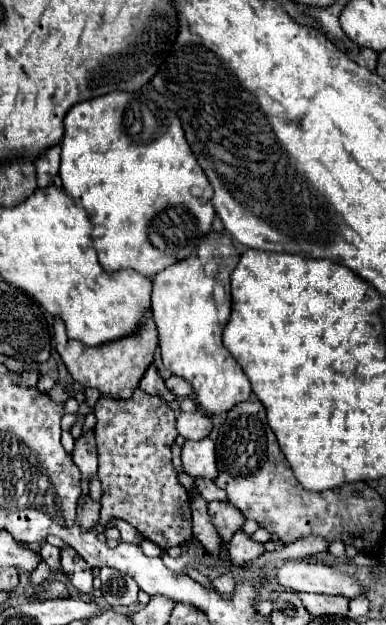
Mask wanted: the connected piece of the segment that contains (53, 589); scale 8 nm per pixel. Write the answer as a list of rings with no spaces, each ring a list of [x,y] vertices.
[[[52,579],[48,581],[48,587],[44,591],[36,591],[36,599],[68,599],[70,591],[64,581]]]

